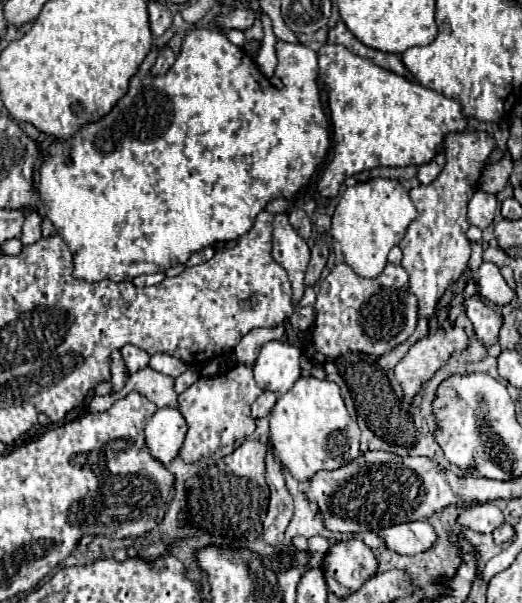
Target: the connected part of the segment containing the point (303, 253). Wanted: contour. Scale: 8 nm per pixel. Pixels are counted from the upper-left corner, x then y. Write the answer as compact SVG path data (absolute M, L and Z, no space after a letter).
M274 215L272 257L288 271L294 289L294 305L298 305L304 293L304 273L310 259L310 249L306 241L292 229L286 215Z

